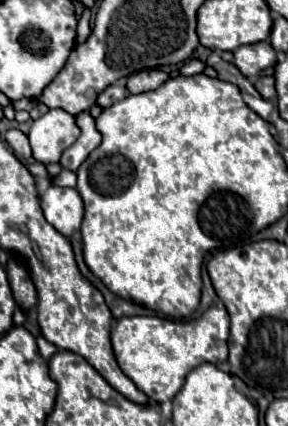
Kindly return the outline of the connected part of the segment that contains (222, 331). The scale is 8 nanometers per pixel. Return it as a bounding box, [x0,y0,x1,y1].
[111,305,229,403]

